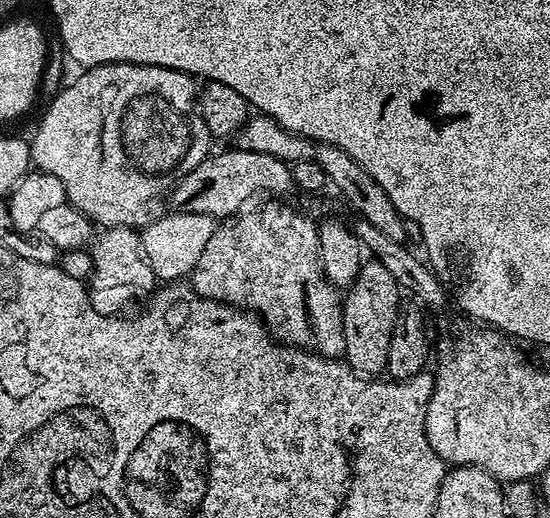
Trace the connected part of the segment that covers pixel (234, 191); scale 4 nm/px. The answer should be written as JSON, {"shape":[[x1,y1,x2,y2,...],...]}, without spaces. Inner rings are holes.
{"shape":[[230,147,230,150,222,153,209,155,202,160,197,167,190,169,176,182,176,186,171,188,170,200,176,211,186,213,198,213,208,215,215,219,231,218,237,214,244,206,244,198,256,194,258,191,270,191,272,193,284,193,289,188,293,188,291,168,276,157,266,153,255,153,249,150,242,150,237,147]]}

